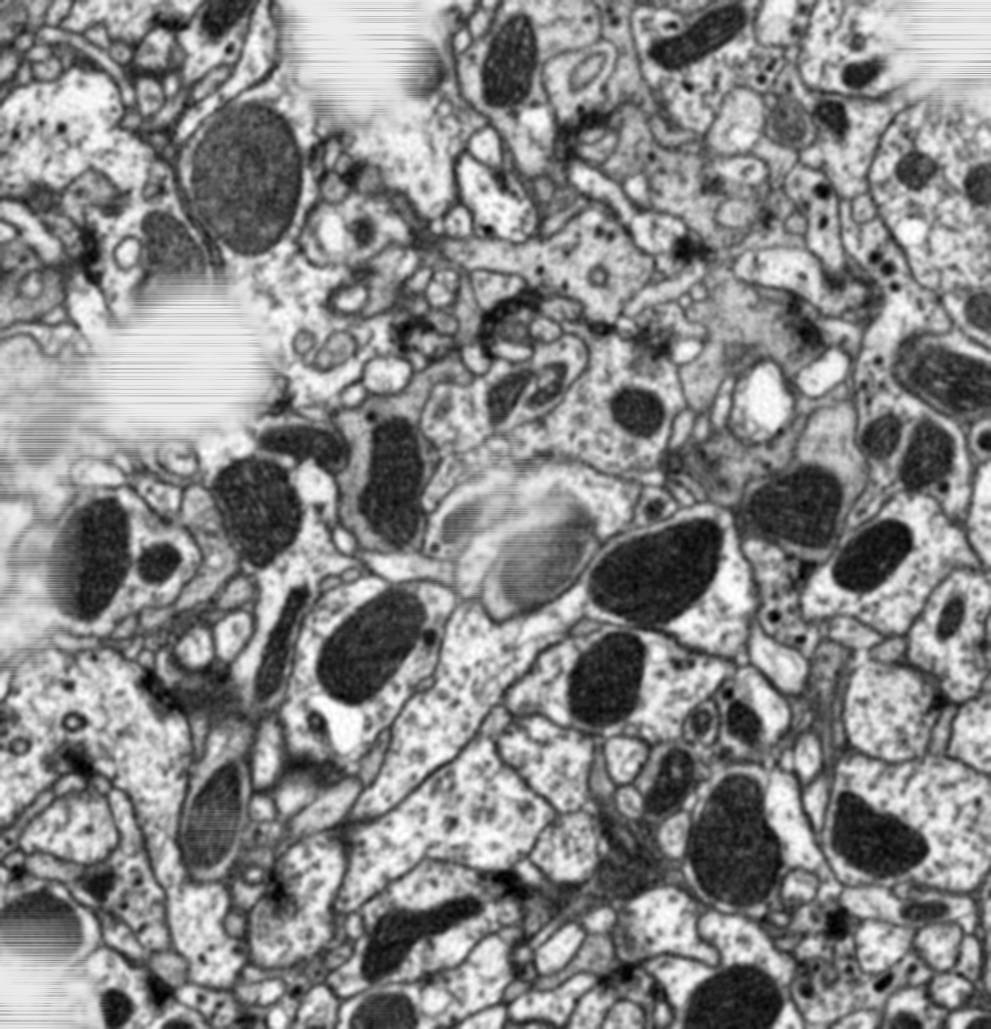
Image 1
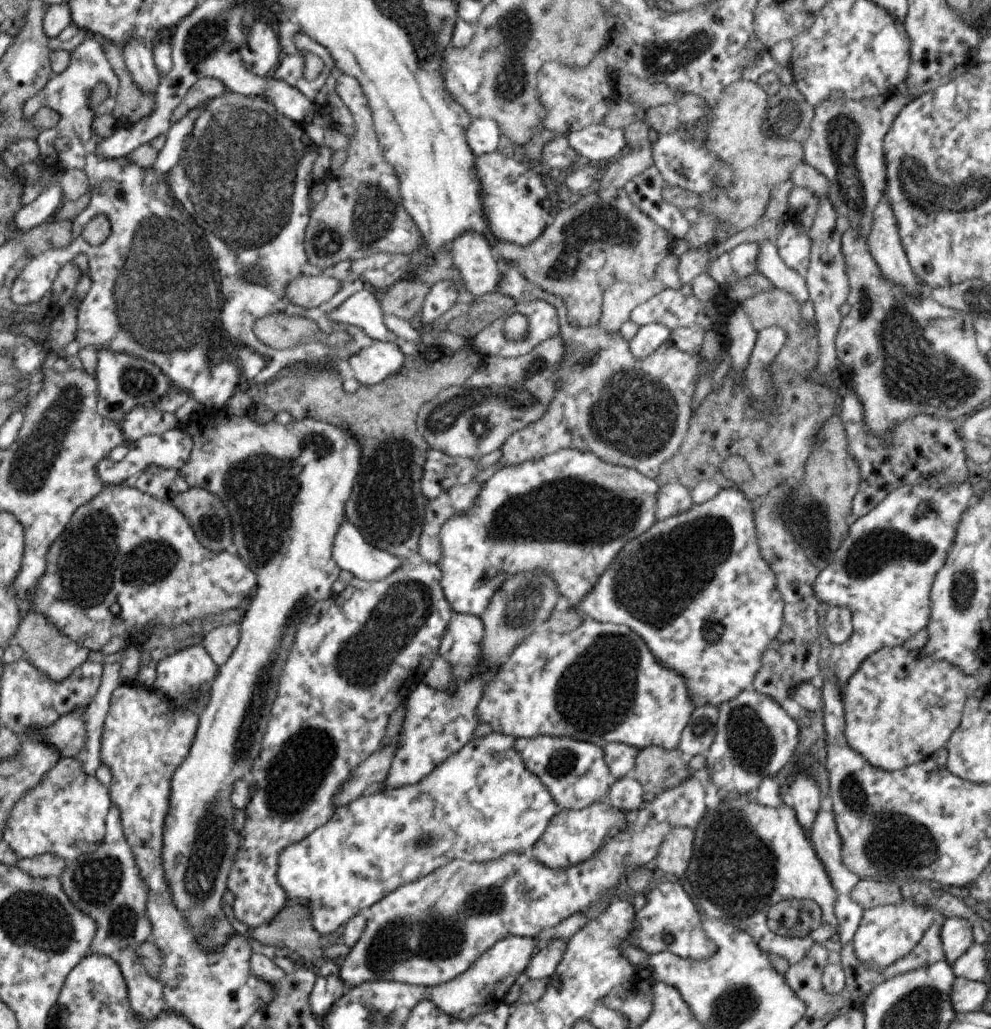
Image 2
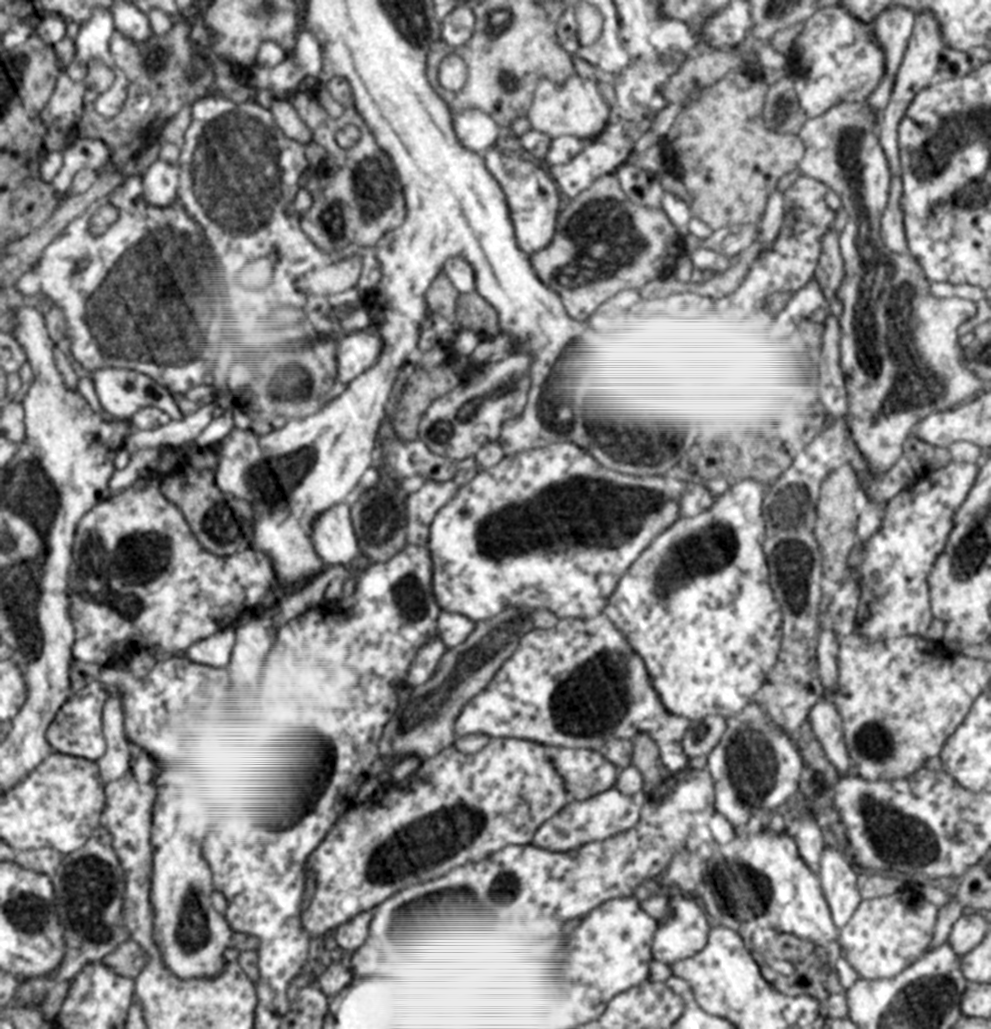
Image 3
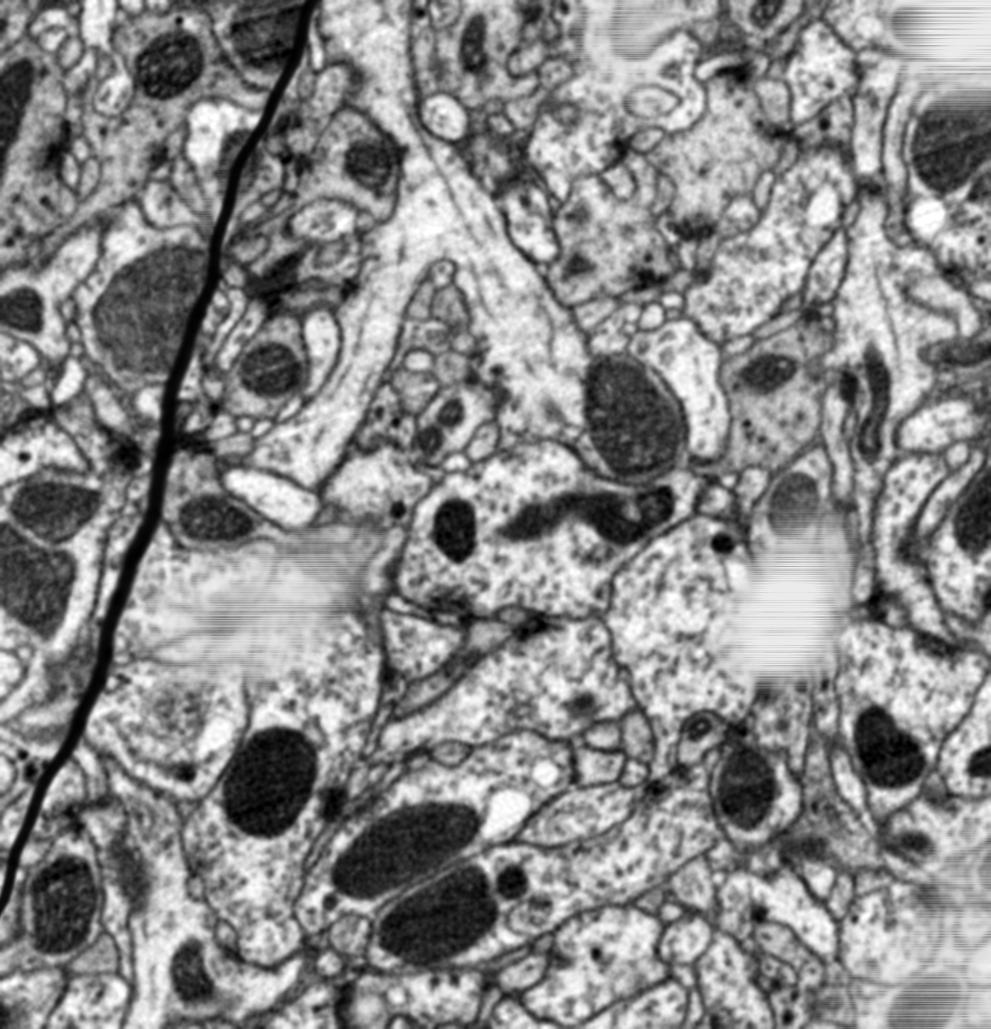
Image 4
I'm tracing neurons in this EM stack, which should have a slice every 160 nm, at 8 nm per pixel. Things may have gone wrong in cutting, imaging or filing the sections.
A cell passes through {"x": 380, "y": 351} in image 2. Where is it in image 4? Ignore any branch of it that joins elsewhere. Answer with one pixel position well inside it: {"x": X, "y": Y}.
{"x": 321, "y": 334}

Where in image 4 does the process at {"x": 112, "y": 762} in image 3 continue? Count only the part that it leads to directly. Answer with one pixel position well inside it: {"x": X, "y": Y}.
{"x": 180, "y": 972}

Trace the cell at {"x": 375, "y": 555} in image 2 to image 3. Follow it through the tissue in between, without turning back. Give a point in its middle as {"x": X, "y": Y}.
{"x": 333, "y": 534}

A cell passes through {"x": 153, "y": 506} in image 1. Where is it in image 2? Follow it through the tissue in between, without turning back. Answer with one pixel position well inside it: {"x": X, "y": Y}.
{"x": 164, "y": 485}

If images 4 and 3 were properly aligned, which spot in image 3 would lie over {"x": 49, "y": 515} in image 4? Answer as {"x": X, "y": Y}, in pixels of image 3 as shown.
{"x": 32, "y": 509}

